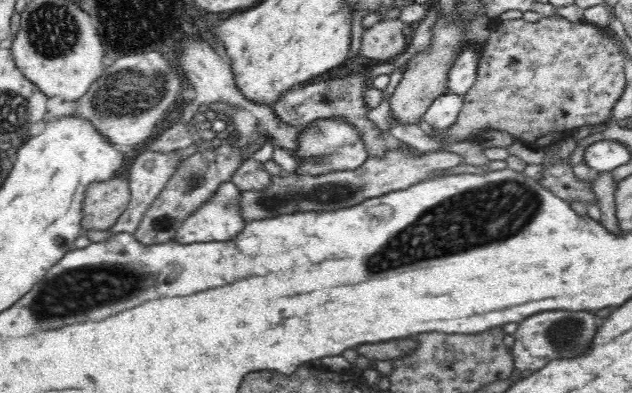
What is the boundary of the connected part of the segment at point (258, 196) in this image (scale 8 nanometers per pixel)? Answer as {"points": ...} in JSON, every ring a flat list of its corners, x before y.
{"points":[[402,149,390,151,386,156,379,159,379,157,369,156,369,159,362,165,362,167,353,171,336,171,320,176,310,176,304,174,282,174,270,179,270,185,262,191,241,191,239,196,239,205,241,205,241,213,244,220,263,220,271,217,278,217,292,213,304,213,310,211,333,211,336,209,346,209,349,206,359,205,368,199,374,197,381,197,393,191,400,191,408,189,410,185,416,185,418,182,427,181,429,178,438,178,440,173,446,172,451,168,464,163,463,157,450,151,432,151,432,153,422,153,419,155,412,155,410,151,403,151]]}

